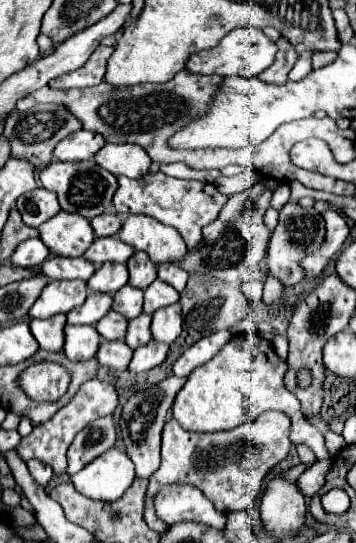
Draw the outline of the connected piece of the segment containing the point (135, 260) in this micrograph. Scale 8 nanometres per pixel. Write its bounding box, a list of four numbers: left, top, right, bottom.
[129,252,157,290]

